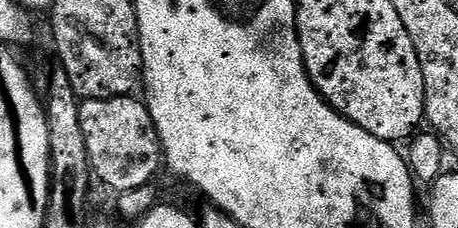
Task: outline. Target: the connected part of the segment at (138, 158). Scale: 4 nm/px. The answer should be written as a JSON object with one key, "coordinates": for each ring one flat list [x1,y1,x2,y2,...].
{"coordinates":[[138,95,83,100,79,105,79,117,81,131,85,133,85,150,89,150,91,170,98,183,100,180,105,187,112,188,113,193,120,194,150,185,159,168,161,172,161,165,164,163,163,147,146,103]]}

